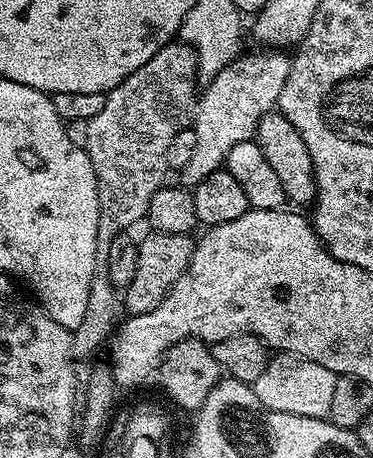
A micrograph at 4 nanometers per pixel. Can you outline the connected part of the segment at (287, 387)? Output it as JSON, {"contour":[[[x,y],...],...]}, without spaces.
{"contour":[[[277,352],[269,356],[266,371],[252,384],[254,395],[262,407],[270,411],[286,411],[286,415],[306,415],[327,418],[334,399],[334,383],[338,374],[322,363],[314,363],[293,353]]]}

